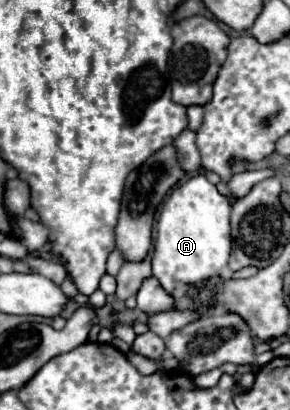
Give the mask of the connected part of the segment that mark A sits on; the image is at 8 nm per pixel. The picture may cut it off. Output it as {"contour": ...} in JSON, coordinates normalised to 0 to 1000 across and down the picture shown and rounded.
{"contour":[[[676,427],[572,476],[538,539],[538,598],[524,617],[524,666],[572,710],[600,710],[600,690],[614,685],[669,695],[745,676],[786,646],[793,607],[793,485],[745,451],[703,427]]]}

